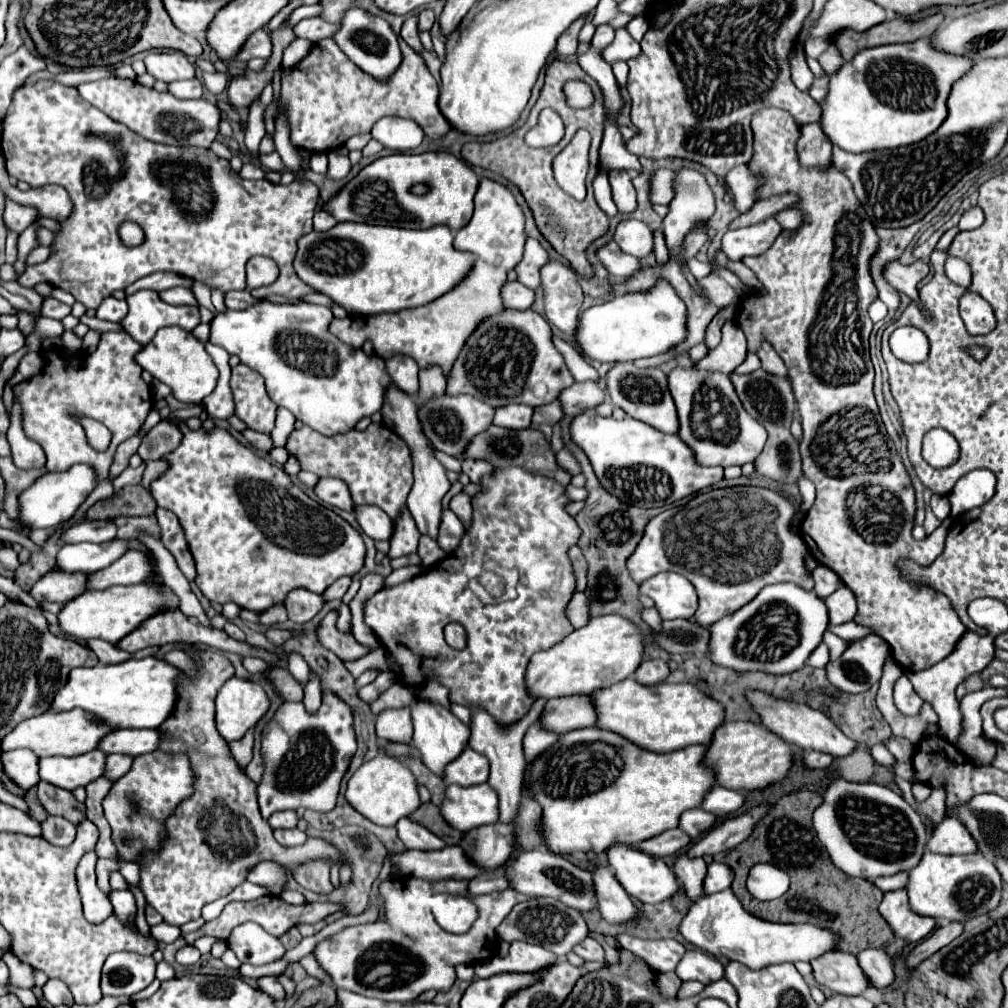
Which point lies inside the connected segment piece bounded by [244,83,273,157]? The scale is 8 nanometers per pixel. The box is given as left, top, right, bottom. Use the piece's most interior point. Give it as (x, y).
(255, 131)

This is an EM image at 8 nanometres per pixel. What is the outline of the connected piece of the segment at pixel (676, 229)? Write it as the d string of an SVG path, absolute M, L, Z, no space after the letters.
M679 167L673 171L675 177L673 177L673 191L675 191L675 197L671 199L669 203L669 213L667 217L663 219L663 233L665 233L665 241L667 241L667 247L671 251L677 251L679 245L683 243L683 237L695 229L697 221L709 221L715 213L715 195L705 179L703 173L699 173L697 169L689 169L689 167Z

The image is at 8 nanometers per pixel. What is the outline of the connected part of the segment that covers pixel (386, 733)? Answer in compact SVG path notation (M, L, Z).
M407 707L401 709L385 709L377 717L377 735L383 741L397 741L409 743L413 735L411 713Z

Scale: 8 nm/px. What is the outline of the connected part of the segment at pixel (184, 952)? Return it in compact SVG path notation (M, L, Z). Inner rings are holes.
M185 945L185 947L181 947L179 953L177 953L177 963L181 963L181 965L193 965L193 963L199 961L199 957L201 957L201 953L199 953L197 947Z

